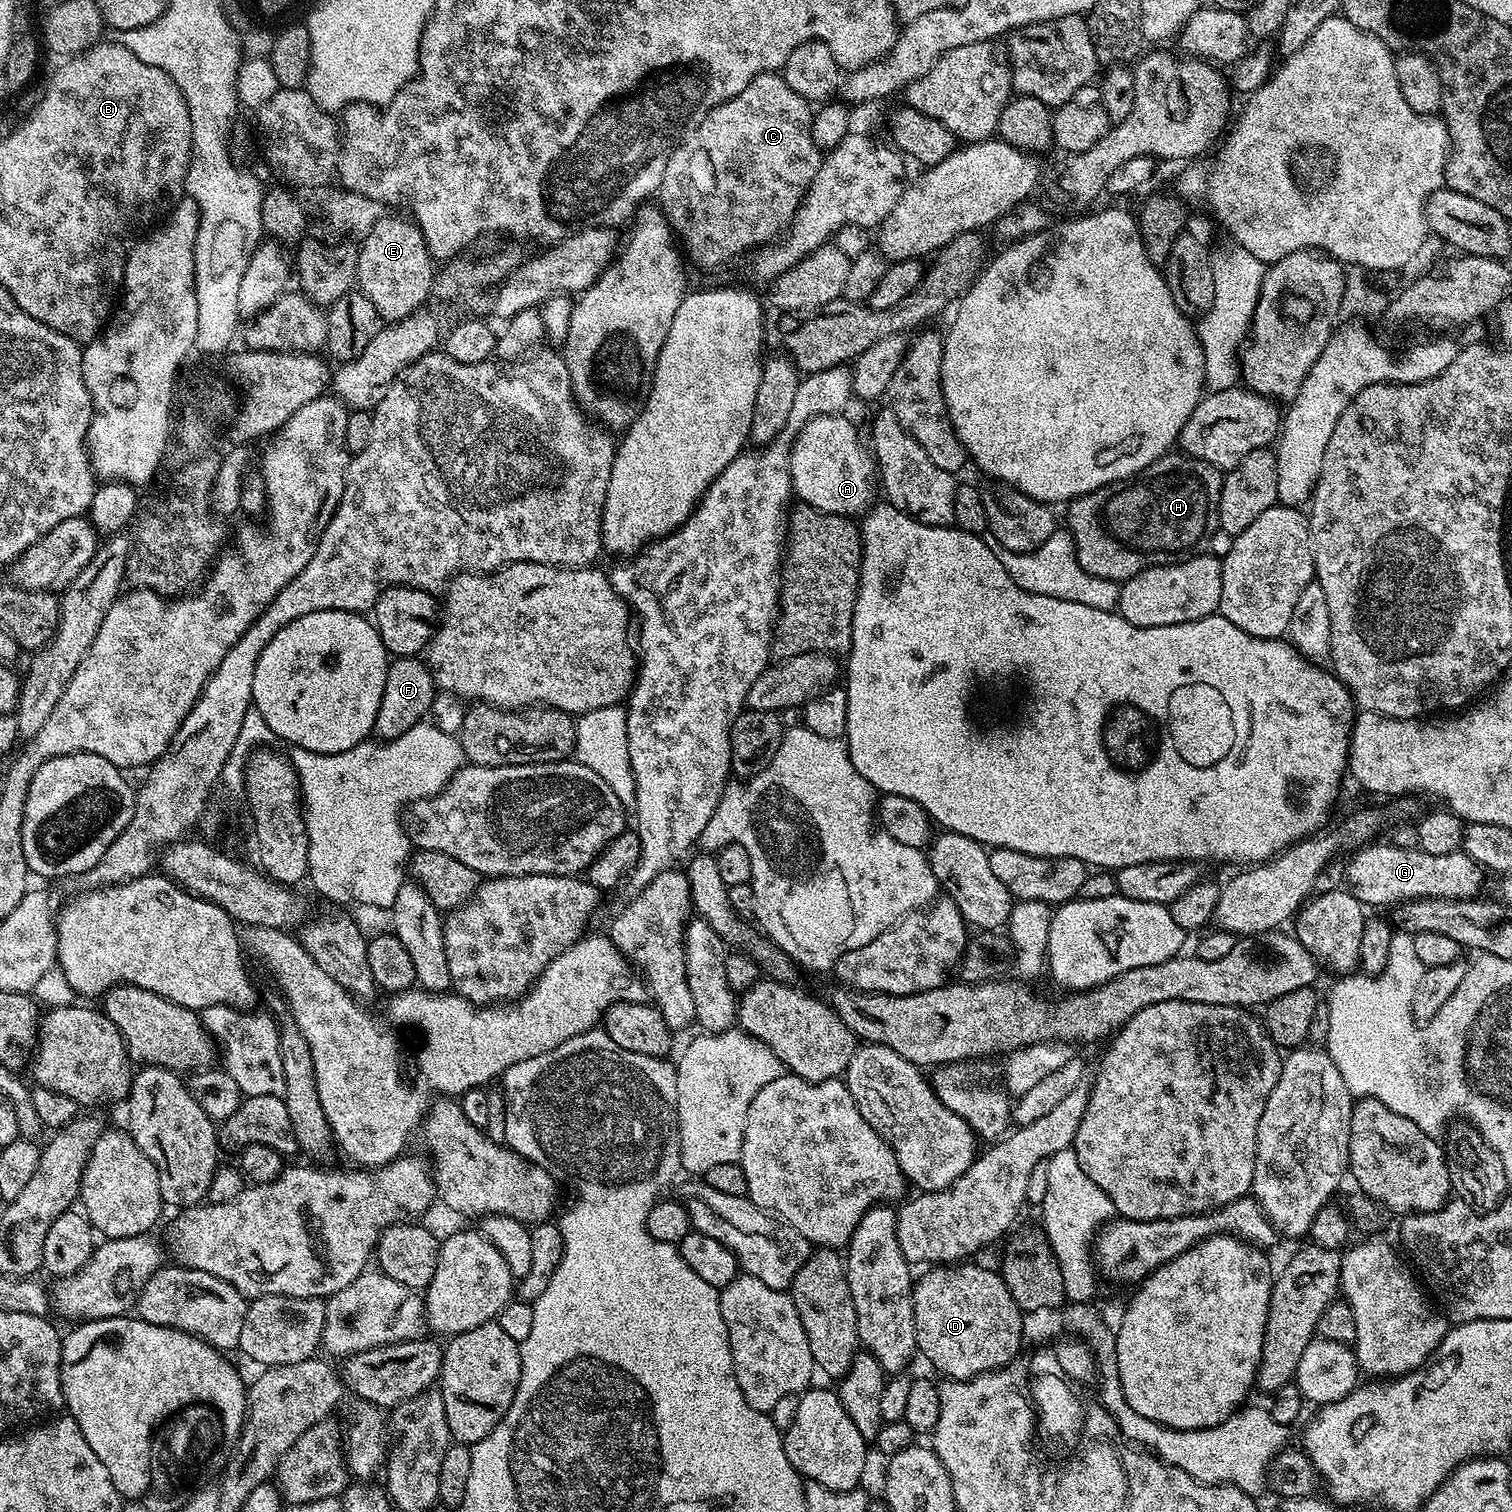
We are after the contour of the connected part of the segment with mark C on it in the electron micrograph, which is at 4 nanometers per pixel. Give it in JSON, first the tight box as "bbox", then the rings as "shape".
{"bbox":[658,72,822,268],"shape":[[[764,72],[761,76],[754,77],[750,82],[750,86],[746,86],[746,90],[742,90],[742,94],[738,94],[734,98],[730,98],[726,102],[711,108],[694,125],[691,131],[673,147],[668,159],[664,161],[664,173],[662,174],[662,182],[658,193],[658,207],[668,220],[673,233],[678,237],[679,243],[682,245],[689,261],[692,259],[700,268],[720,268],[723,264],[728,264],[731,260],[738,259],[743,252],[749,251],[748,253],[751,253],[753,250],[759,250],[773,243],[773,241],[783,237],[784,233],[788,231],[788,226],[792,223],[797,210],[800,209],[800,205],[804,203],[804,196],[808,193],[808,187],[814,182],[814,174],[818,174],[822,163],[822,150],[812,137],[813,111],[813,105],[809,101],[803,100],[784,81],[783,75],[775,72]]]}

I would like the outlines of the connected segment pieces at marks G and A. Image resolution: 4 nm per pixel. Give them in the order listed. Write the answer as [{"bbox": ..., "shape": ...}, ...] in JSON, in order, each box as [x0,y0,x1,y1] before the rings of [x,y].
[{"bbox":[1346,842,1486,906],"shape":[[[1391,842],[1380,843],[1369,843],[1346,864],[1347,883],[1361,904],[1399,906],[1406,900],[1470,900],[1481,895],[1480,887],[1484,884],[1484,876],[1486,877],[1485,869],[1463,850],[1454,854],[1426,854],[1420,847],[1404,849]]]},{"bbox":[791,415,878,518],"shape":[[[818,415],[797,433],[792,443],[791,480],[795,497],[820,512],[856,518],[867,512],[878,496],[875,457],[847,415]]]}]

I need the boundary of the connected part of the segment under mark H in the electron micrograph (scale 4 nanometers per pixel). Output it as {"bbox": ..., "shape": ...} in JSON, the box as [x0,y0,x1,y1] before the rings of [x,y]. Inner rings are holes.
{"bbox":[1066,450,1224,582],"shape":[[[1172,450],[1158,457],[1154,463],[1137,472],[1135,476],[1120,480],[1117,484],[1108,484],[1067,501],[1068,524],[1066,530],[1071,534],[1076,547],[1076,557],[1083,568],[1107,580],[1123,582],[1149,564],[1166,564],[1191,553],[1198,544],[1203,545],[1218,529],[1218,502],[1224,485],[1221,469],[1207,464],[1199,456],[1185,456]],[[1108,531],[1112,536],[1104,536],[1092,544],[1092,536],[1100,536]]]}

